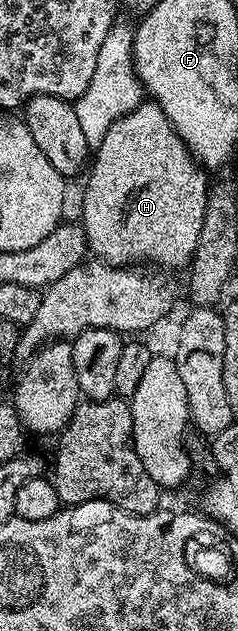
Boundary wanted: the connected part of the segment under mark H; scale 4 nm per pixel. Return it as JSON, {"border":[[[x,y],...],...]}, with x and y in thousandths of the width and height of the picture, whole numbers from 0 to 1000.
{"border":[[[634,157],[597,158],[567,173],[546,174],[542,179],[492,189],[458,201],[420,230],[399,231],[395,247],[382,250],[378,266],[366,274],[370,288],[353,293],[353,320],[336,325],[336,338],[353,342],[345,345],[353,376],[370,380],[370,395],[391,409],[508,423],[534,422],[542,417],[605,417],[588,414],[660,414],[664,418],[693,420],[706,426],[756,426],[769,420],[777,425],[803,415],[807,399],[815,399],[832,385],[832,366],[849,366],[849,341],[866,334],[882,287],[857,282],[866,279],[861,269],[832,260],[803,239],[782,235],[769,220],[731,208],[714,189],[697,189],[681,170],[664,170],[651,160]]]}

